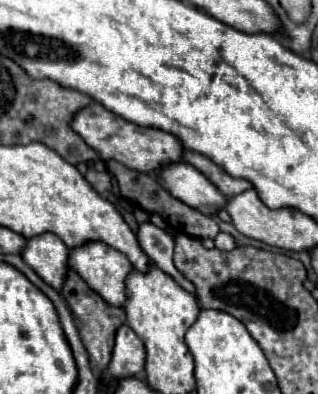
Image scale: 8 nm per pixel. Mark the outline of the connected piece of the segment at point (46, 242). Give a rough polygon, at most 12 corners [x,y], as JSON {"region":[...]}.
{"region":[[51,232],[27,238],[23,262],[55,290],[65,282],[67,246]]}

